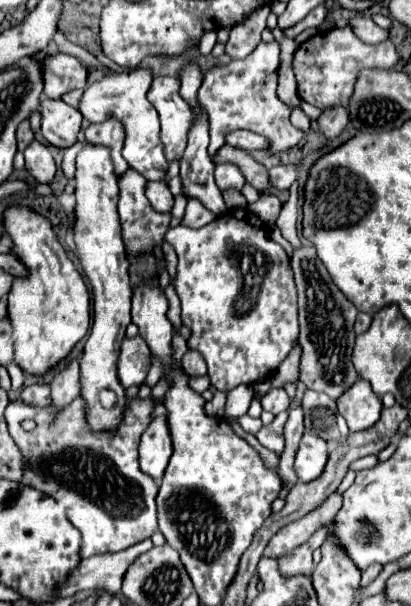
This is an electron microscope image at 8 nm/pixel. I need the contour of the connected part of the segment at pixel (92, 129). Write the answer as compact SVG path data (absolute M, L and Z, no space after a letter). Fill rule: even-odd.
M106 120L100 124L90 124L86 128L86 140L90 144L108 144L112 148L112 162L116 164L116 174L124 174L128 170L128 164L122 156L124 146L124 126L120 120Z

